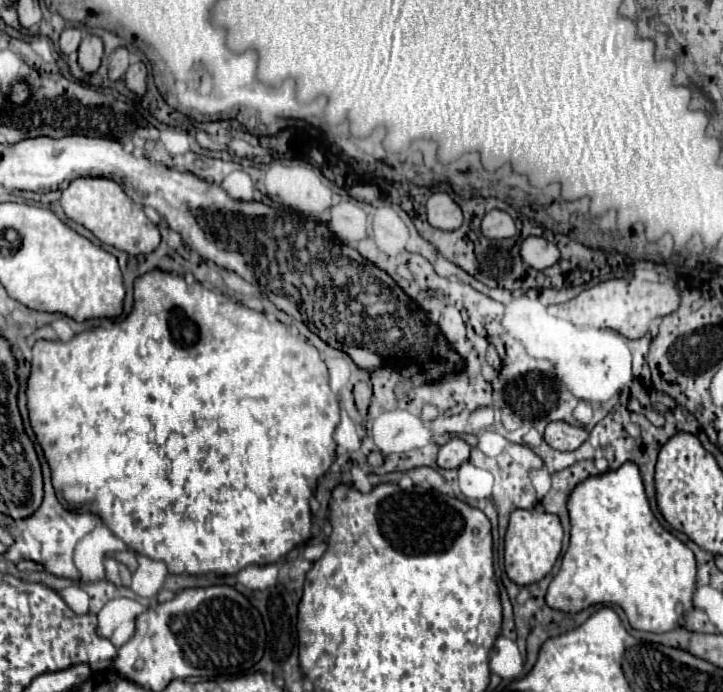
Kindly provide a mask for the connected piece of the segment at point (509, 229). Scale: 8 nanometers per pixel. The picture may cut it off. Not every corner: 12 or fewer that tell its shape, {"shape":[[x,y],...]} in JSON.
{"shape":[[492,209],[482,219],[482,233],[490,239],[516,235],[512,217]]}

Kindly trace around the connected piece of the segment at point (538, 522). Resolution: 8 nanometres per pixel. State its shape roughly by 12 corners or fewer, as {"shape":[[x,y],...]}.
{"shape":[[538,507],[514,511],[504,571],[526,587],[562,551],[562,525]]}

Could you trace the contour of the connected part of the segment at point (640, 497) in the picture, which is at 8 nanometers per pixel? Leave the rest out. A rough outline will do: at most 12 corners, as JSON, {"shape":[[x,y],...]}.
{"shape":[[638,467],[578,483],[548,607],[620,605],[638,631],[692,609],[694,553]]}

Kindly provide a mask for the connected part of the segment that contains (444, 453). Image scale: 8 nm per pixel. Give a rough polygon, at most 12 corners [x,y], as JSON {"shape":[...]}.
{"shape":[[454,437],[440,447],[436,463],[456,469],[470,457],[470,447]]}

